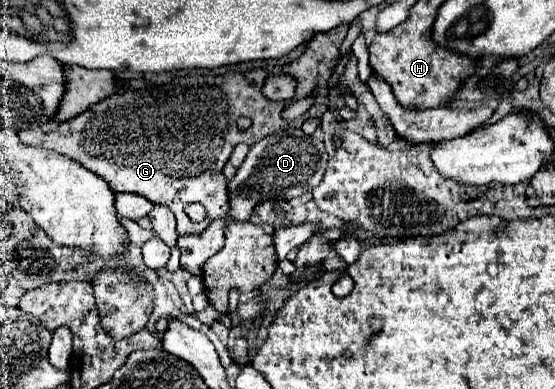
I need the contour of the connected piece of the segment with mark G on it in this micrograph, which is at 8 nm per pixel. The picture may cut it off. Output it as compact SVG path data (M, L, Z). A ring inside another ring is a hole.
M339 25L329 33L315 35L307 51L283 67L283 73L299 83L293 101L311 93L315 95L311 109L293 121L281 117L281 111L289 105L287 101L269 101L263 97L261 87L267 77L261 77L261 69L225 75L177 73L167 83L143 91L119 91L49 133L39 127L19 131L19 139L25 145L71 157L107 181L115 193L137 193L153 205L169 207L177 217L179 235L201 235L213 219L227 219L227 179L221 169L237 143L253 145L275 131L299 127L307 117L321 117L327 111L327 81L337 65L339 47L347 29L347 25ZM239 117L251 119L247 131L237 129ZM191 203L201 203L207 209L205 221L193 223L185 215L183 209Z

